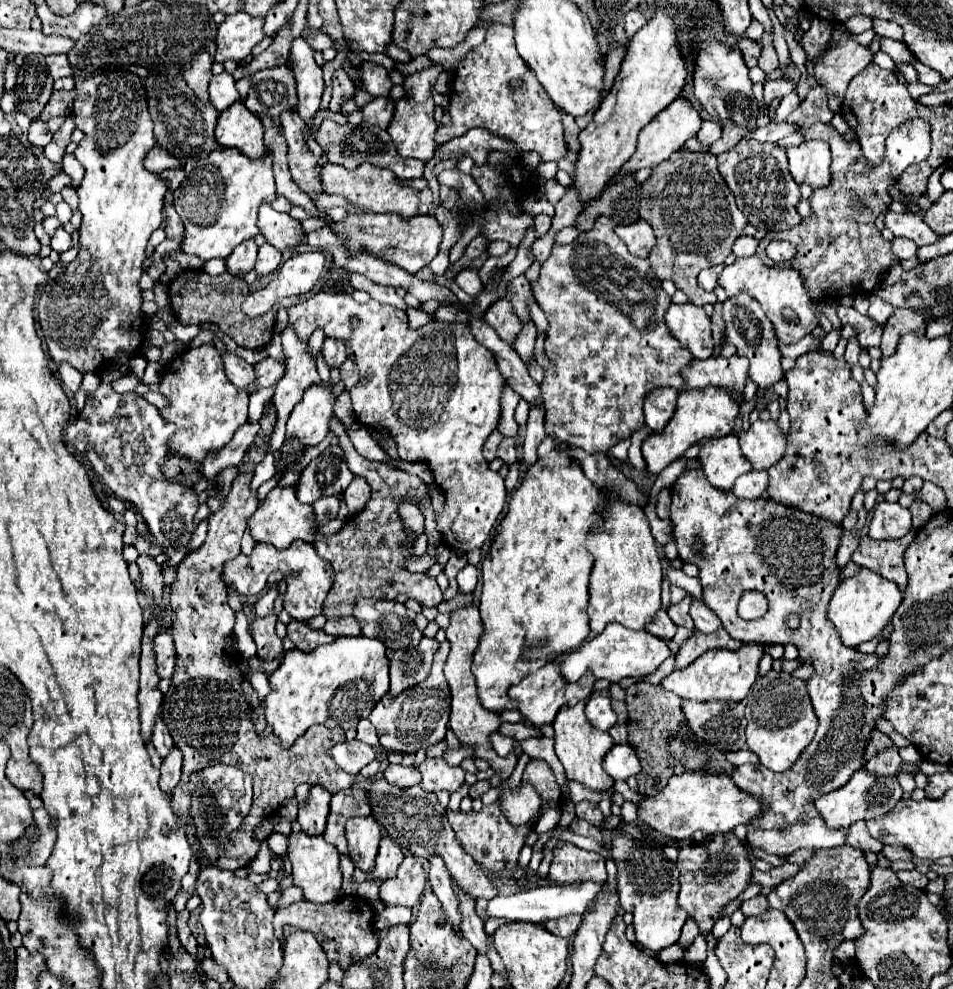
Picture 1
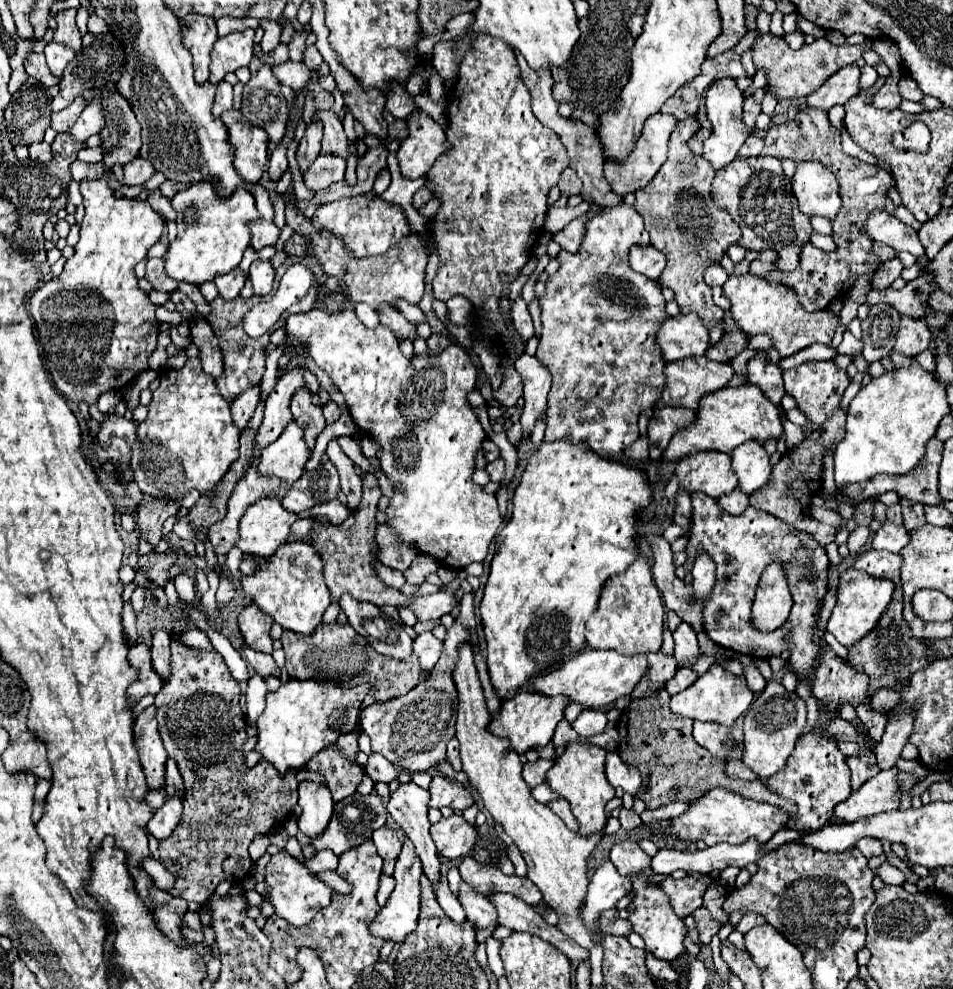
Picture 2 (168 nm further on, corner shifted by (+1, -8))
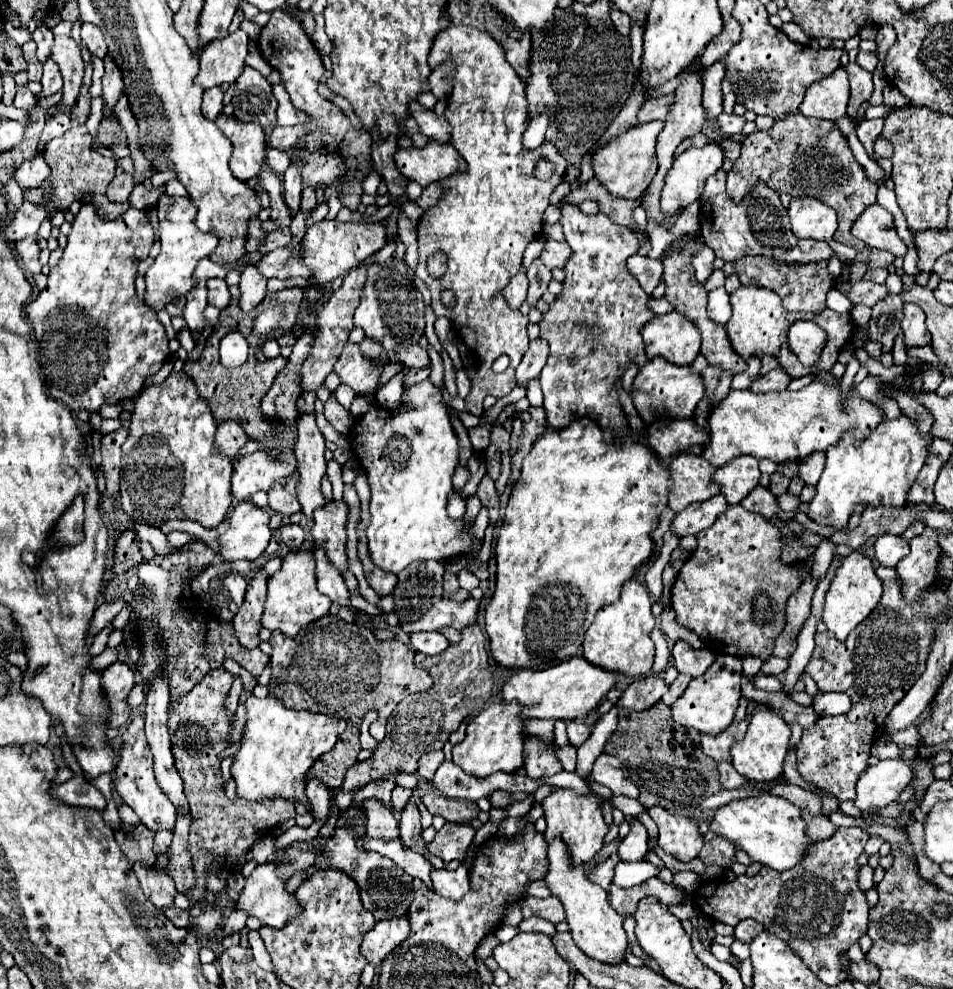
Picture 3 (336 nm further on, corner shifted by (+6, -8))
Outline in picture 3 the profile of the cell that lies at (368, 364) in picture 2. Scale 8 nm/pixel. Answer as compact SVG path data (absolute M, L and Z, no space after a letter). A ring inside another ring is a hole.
M346 344L340 360L334 366L336 374L342 378L342 384L348 384L356 390L356 394L366 396L370 400L370 412L364 414L357 420L352 428L350 444L354 456L358 458L360 466L364 468L368 476L368 484L372 490L370 498L370 526L366 528L366 538L368 538L368 550L370 558L376 566L380 566L386 572L398 574L404 570L408 564L414 560L440 560L440 558L454 558L464 554L472 546L472 536L470 530L468 534L462 534L464 520L452 520L446 514L446 504L448 504L448 494L452 492L452 474L454 468L458 466L458 438L452 430L448 410L444 406L442 392L432 386L430 380L424 380L408 390L404 390L402 396L402 406L398 410L390 412L378 410L372 402L374 392L378 390L378 378L382 372L382 366L370 364L362 354L358 344ZM406 404L412 404L416 410L404 410Z

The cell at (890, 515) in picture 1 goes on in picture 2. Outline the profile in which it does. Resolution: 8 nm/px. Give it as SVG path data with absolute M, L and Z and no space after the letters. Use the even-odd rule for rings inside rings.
M889 520L883 522L883 526L875 532L873 536L873 548L875 550L889 550L889 552L899 552L905 544L909 542L909 532L905 530L905 526L897 526Z

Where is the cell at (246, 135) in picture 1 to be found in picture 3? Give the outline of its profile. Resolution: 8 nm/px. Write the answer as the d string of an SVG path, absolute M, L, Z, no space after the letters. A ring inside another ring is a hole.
M220 114L216 118L216 126L232 142L234 152L230 158L230 170L234 176L242 182L256 176L266 158L266 136L260 124L240 122L226 114Z

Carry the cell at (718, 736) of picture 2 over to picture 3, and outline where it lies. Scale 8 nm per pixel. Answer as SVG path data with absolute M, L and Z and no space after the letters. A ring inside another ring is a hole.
M724 730L716 736L702 734L702 750L706 756L710 756L716 762L730 762L732 742L734 742L734 734L730 730Z

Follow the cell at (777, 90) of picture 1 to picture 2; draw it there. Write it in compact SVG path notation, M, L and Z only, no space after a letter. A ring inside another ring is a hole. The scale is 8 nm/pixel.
M749 96L749 98L745 100L743 112L745 112L745 124L747 124L749 128L755 128L755 120L757 120L757 116L761 114L761 104L755 102L753 96Z

